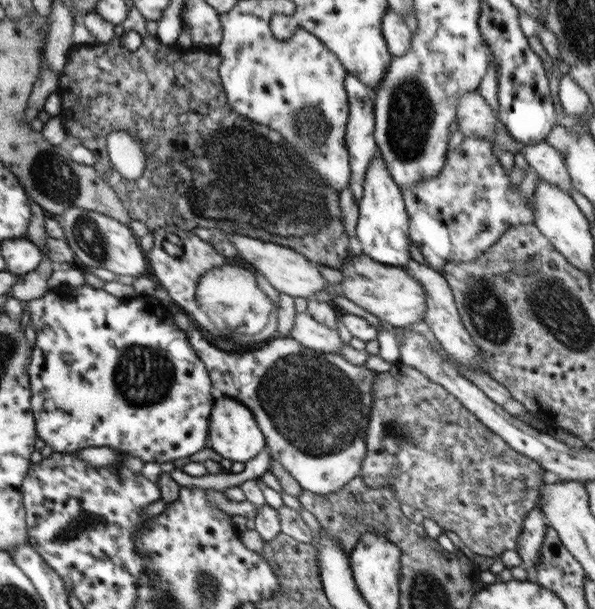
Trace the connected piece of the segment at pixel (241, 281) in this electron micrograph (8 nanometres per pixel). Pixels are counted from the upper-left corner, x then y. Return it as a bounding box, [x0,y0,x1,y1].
[147,227,280,347]

